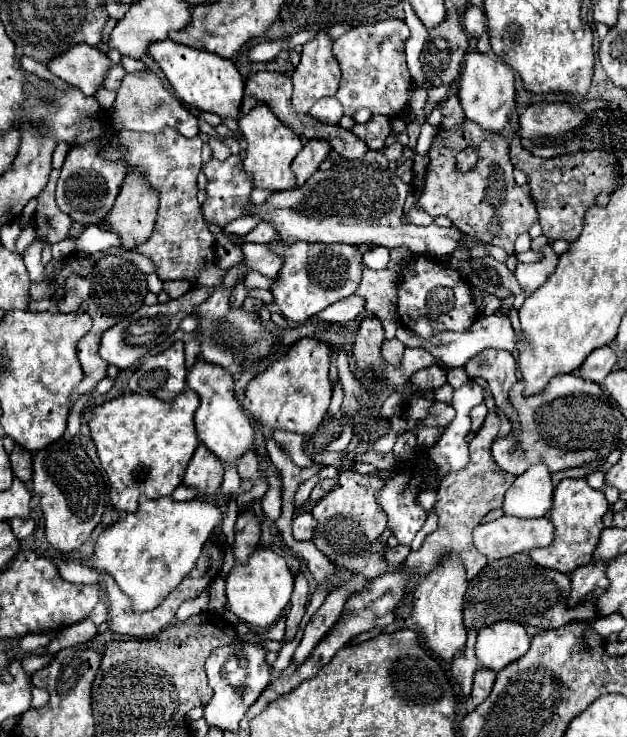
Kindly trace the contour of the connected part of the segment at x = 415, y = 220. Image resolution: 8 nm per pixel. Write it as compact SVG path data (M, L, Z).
M412 207L412 211L408 213L408 223L412 223L412 225L432 225L434 219L428 217L428 215L424 215L424 211Z

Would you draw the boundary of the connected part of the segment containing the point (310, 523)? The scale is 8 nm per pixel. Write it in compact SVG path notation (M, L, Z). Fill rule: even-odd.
M300 513L294 517L292 523L292 531L294 531L294 539L298 541L312 541L314 537L314 527L316 527L316 519L310 513Z

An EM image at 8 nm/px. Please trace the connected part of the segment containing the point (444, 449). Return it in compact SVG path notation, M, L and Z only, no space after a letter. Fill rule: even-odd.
M468 381L466 385L456 389L453 393L451 405L456 409L456 416L442 431L438 443L416 451L414 459L411 459L409 463L397 465L394 471L396 475L392 475L392 477L382 477L378 471L370 473L372 477L378 477L384 481L384 485L376 491L376 501L388 517L386 527L392 531L392 535L398 539L400 545L410 545L414 535L420 531L420 527L426 521L426 509L418 503L418 495L425 491L438 489L438 481L444 475L448 475L452 471L460 471L468 465L470 455L468 455L468 443L464 437L470 433L470 409L482 401L484 401L482 387L476 381ZM430 477L434 477L434 479L430 479Z

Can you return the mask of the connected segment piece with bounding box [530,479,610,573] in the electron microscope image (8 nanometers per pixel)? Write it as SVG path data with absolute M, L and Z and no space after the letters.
M564 479L554 489L554 503L550 511L550 521L554 525L554 541L548 547L532 549L530 557L548 569L558 569L562 573L572 573L576 567L586 565L592 559L592 551L604 529L602 515L608 511L608 501L602 491L592 489L586 479Z

